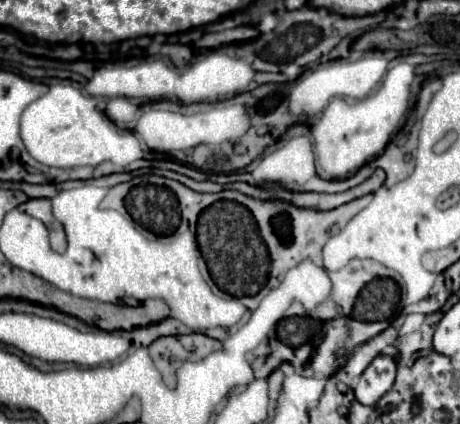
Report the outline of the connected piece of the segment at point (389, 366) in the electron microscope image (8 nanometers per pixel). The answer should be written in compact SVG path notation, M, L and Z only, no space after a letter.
M378 355L356 383L354 389L356 399L366 407L374 407L380 401L380 397L392 387L394 377L396 377L396 361L392 357Z

